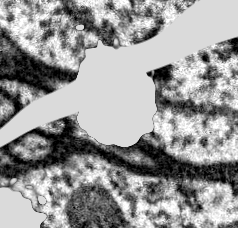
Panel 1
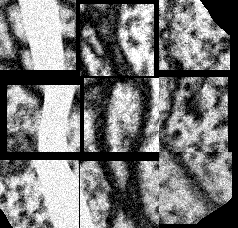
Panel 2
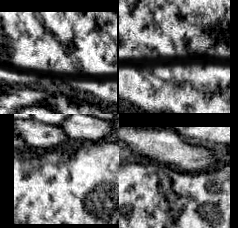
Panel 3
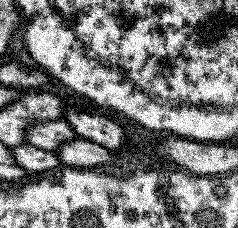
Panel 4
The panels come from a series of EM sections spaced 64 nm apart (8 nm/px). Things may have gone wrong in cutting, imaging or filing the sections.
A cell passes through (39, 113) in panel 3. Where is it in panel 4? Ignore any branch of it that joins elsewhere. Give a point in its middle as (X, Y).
(47, 137)

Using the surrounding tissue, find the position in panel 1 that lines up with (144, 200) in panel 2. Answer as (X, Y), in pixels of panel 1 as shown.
(196, 159)

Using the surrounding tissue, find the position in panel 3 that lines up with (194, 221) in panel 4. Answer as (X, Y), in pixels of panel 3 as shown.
(188, 217)

